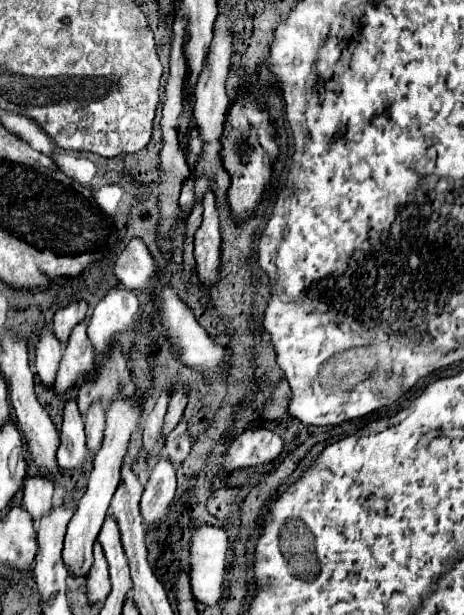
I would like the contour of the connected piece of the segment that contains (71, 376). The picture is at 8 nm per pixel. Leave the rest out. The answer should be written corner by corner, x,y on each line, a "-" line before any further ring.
80,323
74,327
70,341
64,349
60,369
56,375
54,391
58,397
66,395
68,389
72,389
80,379
90,377
96,369
96,359
94,359
94,349
92,343
88,341
86,335
86,325

